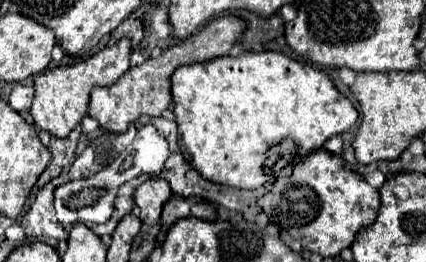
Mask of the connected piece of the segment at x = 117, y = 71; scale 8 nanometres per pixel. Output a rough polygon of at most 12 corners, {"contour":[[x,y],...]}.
{"contour":[[122,38],[78,64],[34,78],[36,128],[68,136],[88,114],[92,86],[130,68]]}

